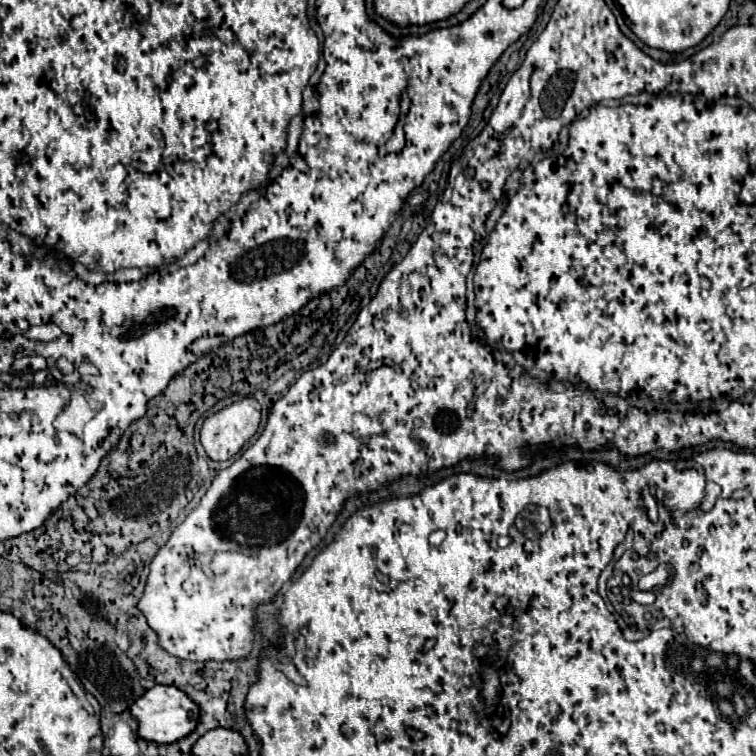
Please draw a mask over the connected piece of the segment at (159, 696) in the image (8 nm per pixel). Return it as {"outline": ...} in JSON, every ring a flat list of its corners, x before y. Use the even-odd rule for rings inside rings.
{"outline":[[154,685,140,699,134,701,130,711,140,725,138,735,142,739,148,739,154,743,164,743,164,745,184,739,188,733,192,733,192,729,196,729,196,721,200,719,200,707,184,691,180,691,172,685]]}

